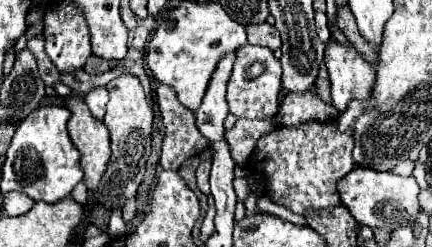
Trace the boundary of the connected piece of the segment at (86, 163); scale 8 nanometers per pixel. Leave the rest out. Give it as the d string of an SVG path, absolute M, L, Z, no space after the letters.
M72 99L68 103L68 109L72 111L68 131L72 143L80 151L80 167L84 171L84 183L88 191L96 191L112 155L108 129L102 125L102 121L92 117L84 101Z

